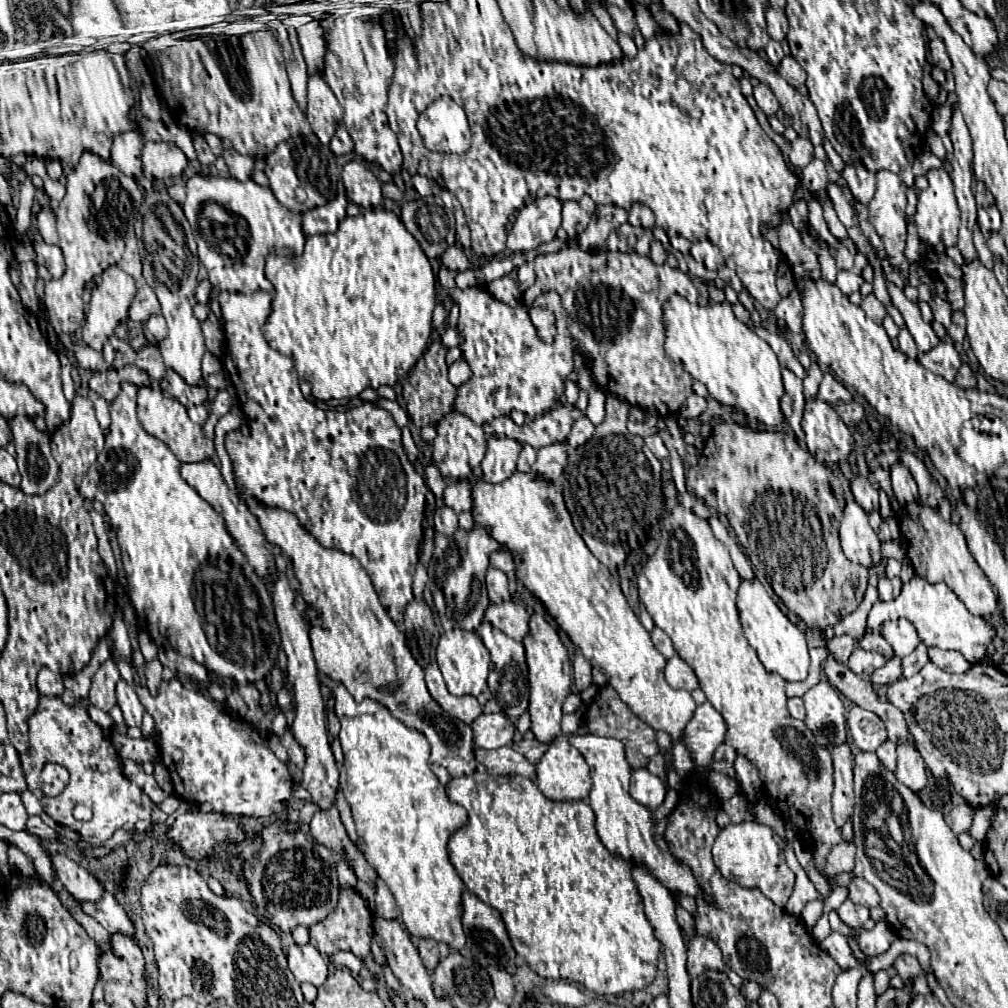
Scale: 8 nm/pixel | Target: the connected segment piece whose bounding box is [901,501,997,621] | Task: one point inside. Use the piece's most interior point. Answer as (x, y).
(938, 550)

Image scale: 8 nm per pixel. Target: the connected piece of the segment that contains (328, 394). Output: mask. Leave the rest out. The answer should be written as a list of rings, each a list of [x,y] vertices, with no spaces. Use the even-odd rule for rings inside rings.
[[[371,211],[371,227],[365,215],[345,217],[337,233],[306,240],[303,255],[298,258],[270,254],[265,260],[265,276],[275,287],[271,315],[263,323],[267,343],[293,359],[299,377],[311,383],[317,401],[353,399],[367,387],[393,387],[423,355],[431,335],[431,315],[437,303],[429,259],[391,211]]]

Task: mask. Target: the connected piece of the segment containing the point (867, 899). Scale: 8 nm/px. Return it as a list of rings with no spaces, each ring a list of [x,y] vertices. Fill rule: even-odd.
[[[855,877],[849,883],[849,899],[853,903],[869,907],[869,909],[879,905],[879,893],[873,889],[873,885],[869,885],[865,879],[859,879],[859,877]]]

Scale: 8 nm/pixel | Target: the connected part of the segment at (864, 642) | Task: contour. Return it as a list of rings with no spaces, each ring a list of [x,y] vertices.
[[[866,632],[863,639],[857,641],[857,645],[861,649],[867,649],[867,651],[879,651],[879,653],[889,653],[891,655],[891,649],[889,649],[887,641],[880,633]]]

